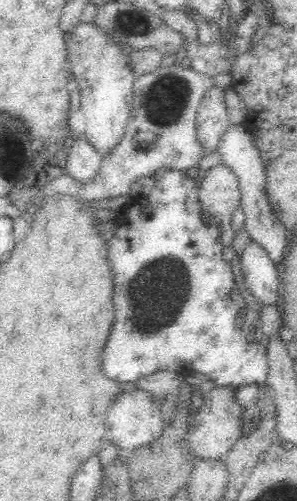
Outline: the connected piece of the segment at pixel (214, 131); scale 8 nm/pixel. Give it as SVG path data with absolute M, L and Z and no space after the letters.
M214 84L209 88L199 104L196 121L199 139L207 149L216 151L219 138L230 125L225 89Z

